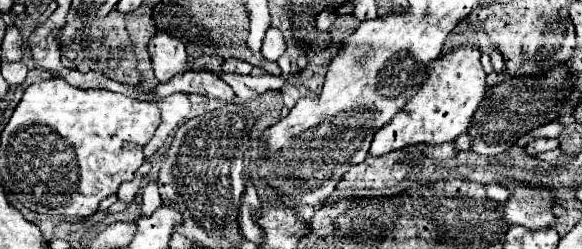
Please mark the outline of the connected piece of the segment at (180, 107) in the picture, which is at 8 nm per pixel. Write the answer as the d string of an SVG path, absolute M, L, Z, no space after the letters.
M184 93L164 97L164 99L158 101L158 105L160 105L160 111L162 111L162 123L156 129L152 141L144 147L146 157L152 157L164 145L170 131L174 127L178 127L180 121L184 121L188 117L188 113L190 113L190 101L188 101L188 95L184 95Z

